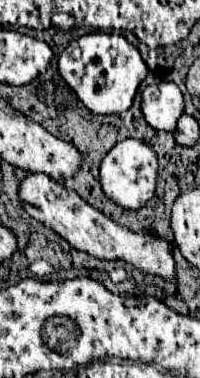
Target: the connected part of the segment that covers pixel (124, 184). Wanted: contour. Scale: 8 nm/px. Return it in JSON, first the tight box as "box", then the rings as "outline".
{"box":[100,139,158,211],"outline":[[[124,139],[124,141],[116,143],[100,163],[102,191],[110,201],[114,201],[122,209],[132,209],[132,211],[142,209],[148,203],[148,199],[152,199],[152,195],[154,195],[156,169],[158,169],[156,155],[144,141]]]}

